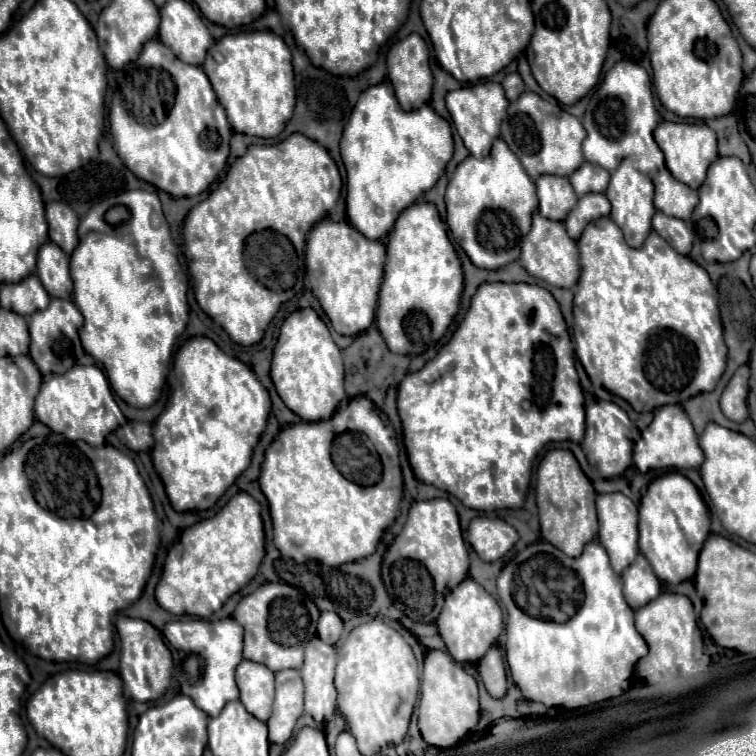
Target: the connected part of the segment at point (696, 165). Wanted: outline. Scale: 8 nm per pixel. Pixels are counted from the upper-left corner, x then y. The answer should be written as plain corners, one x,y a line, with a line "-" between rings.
661,122
655,128
655,142
665,154
665,166
679,182
699,190
707,176
707,168
717,160
717,134
707,124
673,124

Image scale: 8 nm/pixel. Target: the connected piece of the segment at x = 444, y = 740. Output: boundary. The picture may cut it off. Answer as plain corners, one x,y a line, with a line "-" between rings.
429,650
425,656
425,670
421,680
421,700
419,700
419,730
427,744
437,748
455,746
467,732
471,732
479,722
479,700
477,682
469,676
447,652

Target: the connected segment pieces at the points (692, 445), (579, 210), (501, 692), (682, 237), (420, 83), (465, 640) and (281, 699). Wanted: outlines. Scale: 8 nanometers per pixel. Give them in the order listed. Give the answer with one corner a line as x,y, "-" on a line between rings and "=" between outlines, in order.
661,406
653,418
653,422
641,432
643,442
647,444
647,450
655,458
655,462
649,462
647,468
699,468
703,464
703,450
699,450
697,434
691,426
691,420
687,418
685,410
681,406
=
591,192
581,196
575,210
571,210
571,214
565,220
567,234
573,240
577,240
589,222
609,216
609,212
611,212
611,204
607,202
607,196
604,193
=
493,646
485,654
485,658
479,662
479,674
481,674
481,680
487,688
487,692
493,698
505,696
505,692
507,692
507,672
505,672
503,656
501,656
497,646
=
657,212
653,216
653,230
661,238
665,238
679,254
689,256
694,240
694,232
689,224
679,218
671,218
663,212
=
409,34
389,50
387,70
403,110
415,110
429,102
433,74
427,44
419,34
=
465,578
447,594
445,606
437,618
437,628
449,654
457,662
479,662
503,632
503,612
481,584
477,584
473,578
=
281,670
275,674
275,706
273,714
267,720
269,726
269,742
285,744
293,736
293,728
297,718
303,714
303,680
299,678
299,670

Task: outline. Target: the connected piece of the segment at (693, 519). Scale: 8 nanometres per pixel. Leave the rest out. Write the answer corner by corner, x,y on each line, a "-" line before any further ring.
671,472
649,484
647,494
641,498
639,506
639,548
641,554
651,562
655,574
659,574
659,580
667,584
681,584
683,580
691,580
697,570
699,550
707,536
709,536
709,512
695,484
689,478
685,478
679,472

